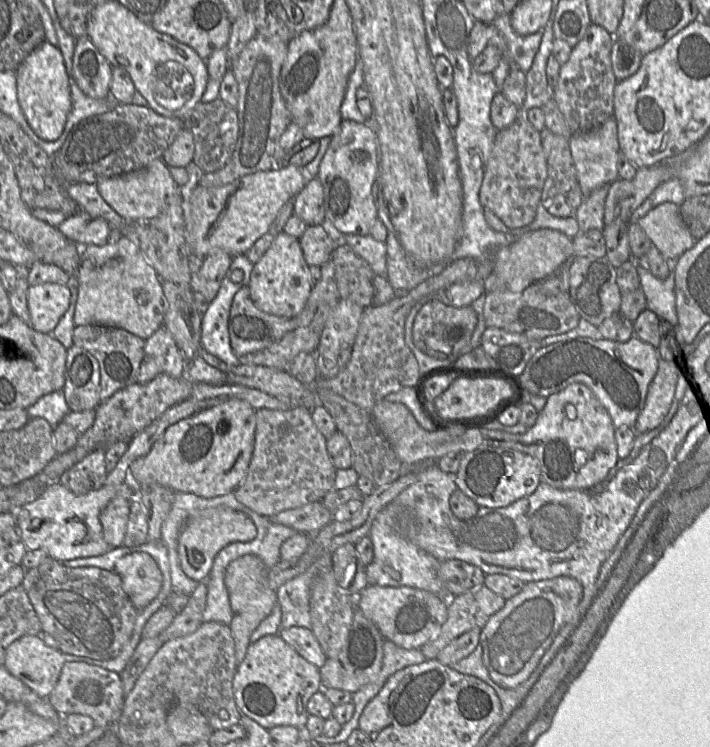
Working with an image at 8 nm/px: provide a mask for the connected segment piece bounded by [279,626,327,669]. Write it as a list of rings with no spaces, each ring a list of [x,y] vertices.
[[[291,626],[280,629],[279,635],[301,657],[318,669],[324,665],[327,657],[311,629]]]

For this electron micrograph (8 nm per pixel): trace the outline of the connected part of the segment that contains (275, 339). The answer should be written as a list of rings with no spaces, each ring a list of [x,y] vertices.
[[[331,259],[321,266],[320,280],[312,286],[303,310],[294,317],[279,317],[260,310],[250,297],[249,287],[242,286],[233,298],[229,313],[231,348],[242,365],[267,366],[287,372],[287,365],[299,352],[310,353],[316,350],[327,316],[339,299]]]

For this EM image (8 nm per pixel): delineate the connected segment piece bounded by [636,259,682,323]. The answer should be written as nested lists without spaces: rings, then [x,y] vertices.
[[[644,259],[636,260],[636,269],[640,279],[640,288],[646,297],[646,308],[660,317],[681,323],[673,270],[667,278],[659,279],[650,272]]]

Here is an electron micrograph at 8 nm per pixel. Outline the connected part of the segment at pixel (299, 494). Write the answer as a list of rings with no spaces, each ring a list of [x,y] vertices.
[[[296,407],[286,411],[255,410],[254,448],[245,478],[234,491],[238,502],[265,517],[321,501],[333,489],[336,468],[326,448],[326,438],[316,428],[310,410]]]

